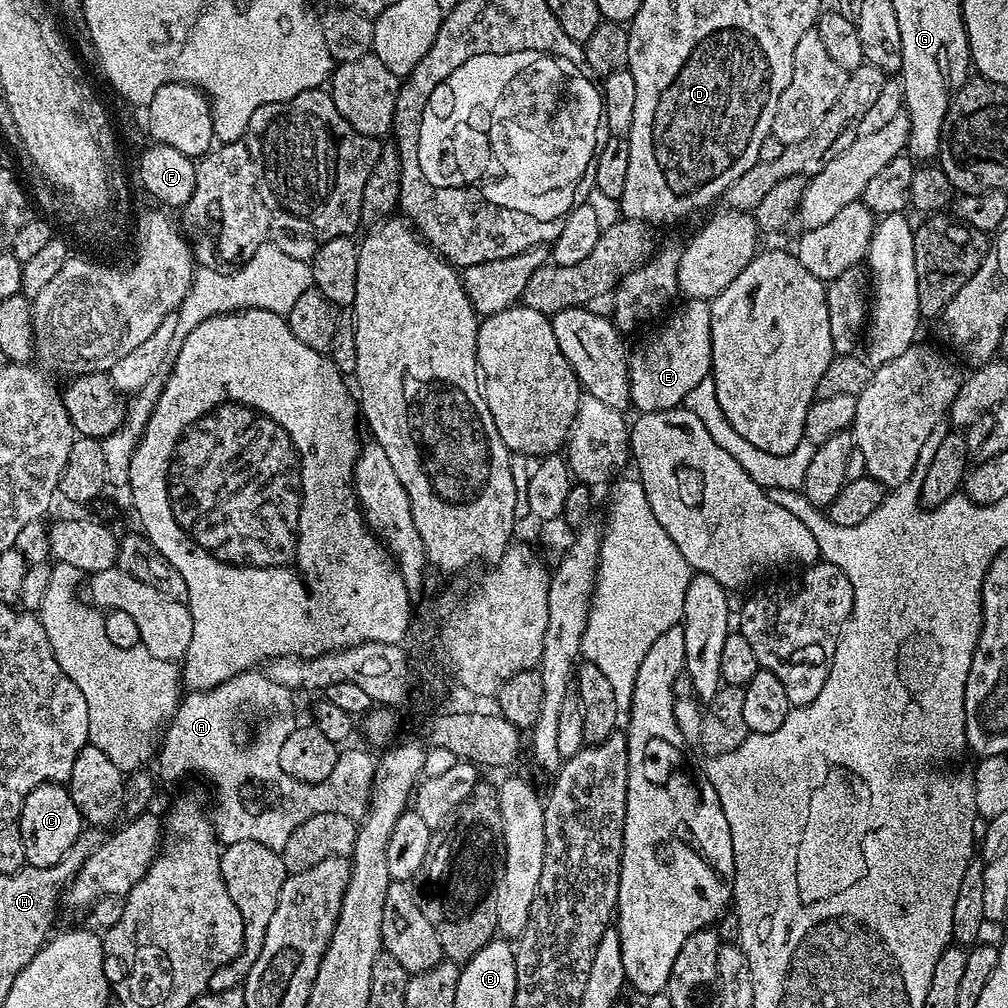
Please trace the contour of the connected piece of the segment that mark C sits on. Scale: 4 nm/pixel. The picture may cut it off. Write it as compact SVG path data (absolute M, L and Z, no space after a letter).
M43 784L30 790L30 794L26 794L26 802L22 802L18 823L29 868L45 868L62 862L62 858L66 858L66 850L74 846L85 827L78 814L78 806L74 806L74 798L70 798L67 787L62 784Z

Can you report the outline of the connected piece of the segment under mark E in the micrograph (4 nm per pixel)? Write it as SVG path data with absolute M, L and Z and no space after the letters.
M689 299L687 303L677 312L676 320L670 321L668 328L662 329L652 344L645 346L644 352L640 348L630 352L630 394L632 404L638 406L640 412L661 412L683 405L686 394L690 394L690 390L694 390L694 386L712 371L712 310L709 301Z

